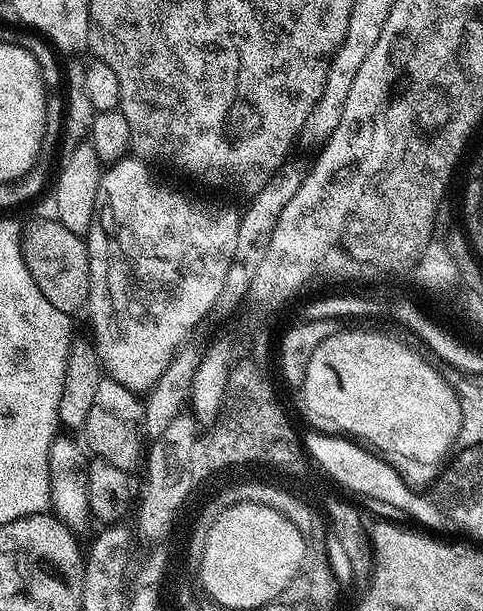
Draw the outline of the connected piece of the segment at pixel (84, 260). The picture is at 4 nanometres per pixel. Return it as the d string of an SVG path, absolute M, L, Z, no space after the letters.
M56 217L37 218L21 231L21 256L31 272L31 280L39 284L39 292L59 312L70 316L84 311L89 305L89 248L86 239L67 232Z

